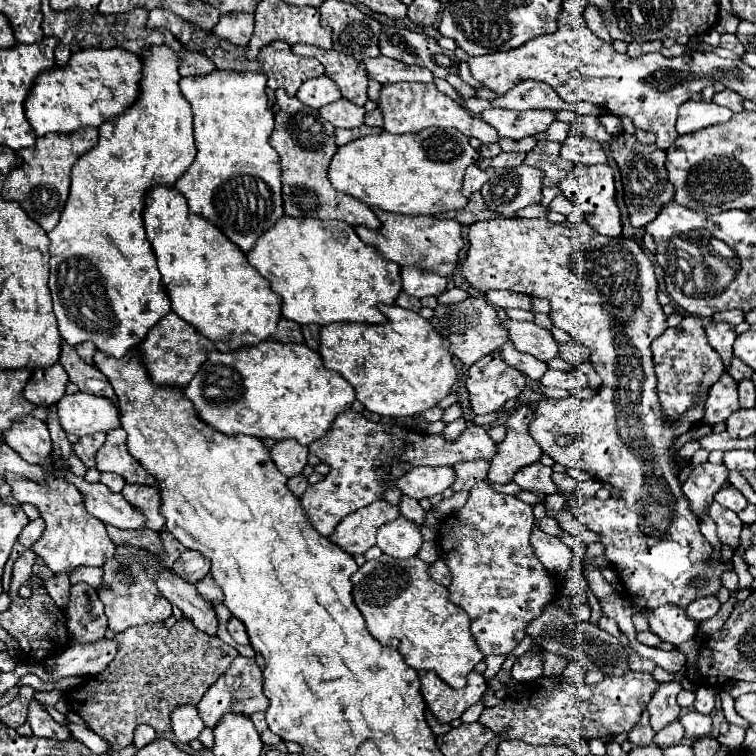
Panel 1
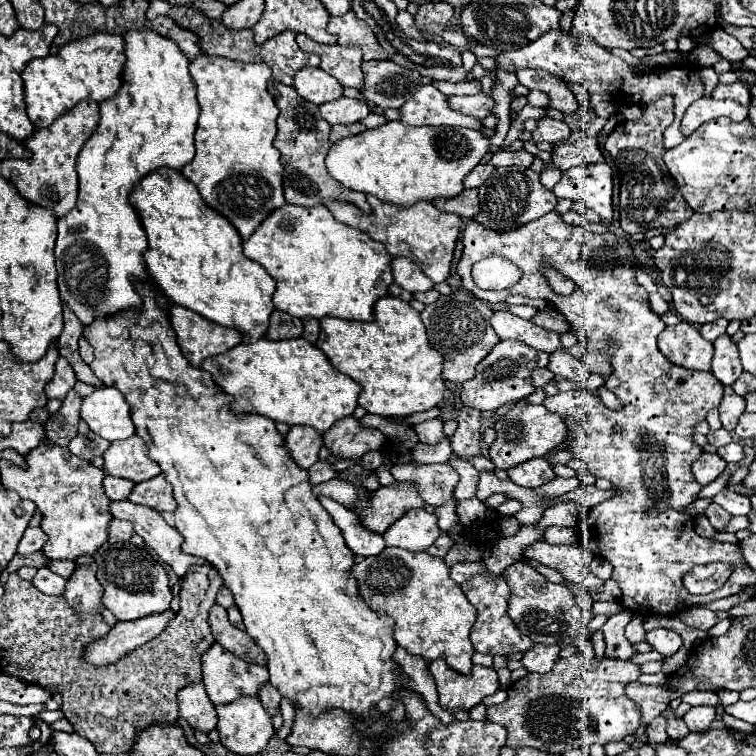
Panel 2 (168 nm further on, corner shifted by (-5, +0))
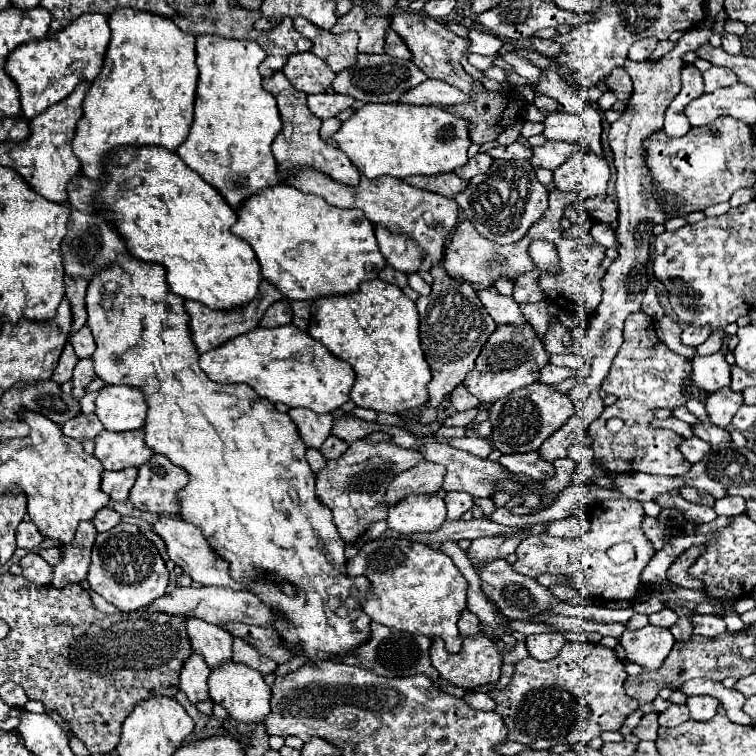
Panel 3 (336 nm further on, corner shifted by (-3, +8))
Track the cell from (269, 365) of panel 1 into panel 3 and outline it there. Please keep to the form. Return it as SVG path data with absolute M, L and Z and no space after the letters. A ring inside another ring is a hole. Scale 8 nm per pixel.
M295 324L277 328L257 326L255 330L231 338L225 344L201 354L199 366L211 380L225 384L245 382L273 404L283 402L289 408L301 406L313 410L315 414L337 410L349 400L349 390L355 382L353 368L347 362L329 354L321 342L315 342Z

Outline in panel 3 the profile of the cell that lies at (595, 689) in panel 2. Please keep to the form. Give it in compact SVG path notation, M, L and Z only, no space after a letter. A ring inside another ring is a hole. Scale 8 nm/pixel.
M567 642L561 652L551 660L535 660L531 656L519 660L515 664L515 674L511 682L503 690L491 690L489 696L497 702L495 712L501 714L509 740L525 744L533 750L549 750L557 744L577 744L589 742L605 730L619 730L623 720L639 708L639 702L629 698L623 690L627 674L623 664L617 660L611 648L601 644L585 644L585 642Z

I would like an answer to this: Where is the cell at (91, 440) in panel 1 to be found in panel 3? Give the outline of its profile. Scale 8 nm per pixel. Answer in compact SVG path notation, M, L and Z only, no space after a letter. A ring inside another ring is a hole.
M79 414L63 424L63 434L69 438L75 438L79 442L85 438L93 440L101 430L103 430L101 420L95 414Z

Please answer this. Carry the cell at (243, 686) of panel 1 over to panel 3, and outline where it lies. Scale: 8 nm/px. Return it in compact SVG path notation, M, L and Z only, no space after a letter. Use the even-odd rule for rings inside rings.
M185 616L185 624L187 624L191 648L205 658L209 668L215 668L221 662L231 660L233 638L225 628L193 616Z

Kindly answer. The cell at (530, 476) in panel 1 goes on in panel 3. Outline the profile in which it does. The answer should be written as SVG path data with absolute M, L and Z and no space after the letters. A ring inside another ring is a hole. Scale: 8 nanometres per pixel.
M533 452L533 454L503 454L499 458L499 464L503 468L507 468L509 472L523 472L529 478L539 480L539 482L545 482L555 476L553 464L541 460L537 452Z

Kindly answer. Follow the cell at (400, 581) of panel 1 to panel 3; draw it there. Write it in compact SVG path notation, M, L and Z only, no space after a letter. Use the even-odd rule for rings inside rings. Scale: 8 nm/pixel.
M385 538L385 540L375 540L365 544L363 550L353 560L347 562L347 570L351 576L363 574L371 582L371 590L365 596L361 608L373 622L409 634L423 634L429 638L439 636L443 638L445 648L449 652L461 650L461 632L457 628L457 622L461 612L467 608L467 580L463 578L463 574L457 570L457 566L451 562L451 558L445 552L403 538Z

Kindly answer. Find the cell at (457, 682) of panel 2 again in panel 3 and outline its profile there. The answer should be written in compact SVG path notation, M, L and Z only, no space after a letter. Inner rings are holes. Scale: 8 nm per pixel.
M483 632L475 634L475 636L467 636L463 638L463 652L451 654L445 650L443 640L433 640L431 644L431 662L433 666L439 670L439 676L453 682L455 686L461 686L465 690L473 690L477 686L483 684L493 684L501 678L501 664L503 664L503 656L495 646L495 640L485 636Z

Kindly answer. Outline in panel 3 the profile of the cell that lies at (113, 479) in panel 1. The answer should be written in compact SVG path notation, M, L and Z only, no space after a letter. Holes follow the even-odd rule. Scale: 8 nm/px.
M129 468L123 472L103 472L101 490L109 494L117 502L127 502L129 490L137 480L137 468Z

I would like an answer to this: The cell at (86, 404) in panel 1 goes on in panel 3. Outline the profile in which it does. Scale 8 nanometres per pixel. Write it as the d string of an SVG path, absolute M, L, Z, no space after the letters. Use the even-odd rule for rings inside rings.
M105 386L97 396L95 414L107 430L139 430L145 424L147 402L135 386Z

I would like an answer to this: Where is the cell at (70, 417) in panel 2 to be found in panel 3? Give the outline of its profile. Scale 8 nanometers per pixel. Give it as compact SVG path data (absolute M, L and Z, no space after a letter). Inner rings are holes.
M85 358L85 360L79 360L77 366L75 366L75 372L73 372L73 396L77 398L83 398L85 396L85 386L95 380L95 370L93 370L93 360L91 358Z

